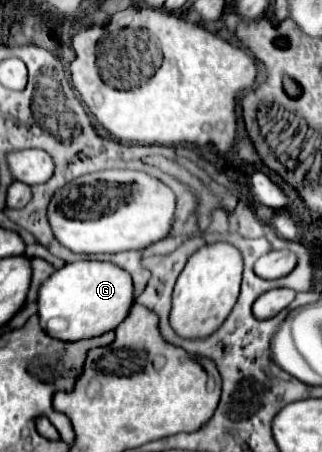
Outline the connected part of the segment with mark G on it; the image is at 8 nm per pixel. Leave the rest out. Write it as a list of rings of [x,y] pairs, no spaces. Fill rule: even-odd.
[[[76,261],[54,271],[38,291],[38,315],[42,329],[60,341],[80,341],[114,331],[134,303],[132,277],[106,261]]]

